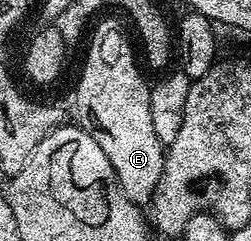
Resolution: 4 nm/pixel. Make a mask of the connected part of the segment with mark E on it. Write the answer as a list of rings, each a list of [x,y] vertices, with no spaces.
[[[104,19],[92,28],[88,40],[89,52],[77,79],[76,122],[88,135],[95,137],[95,145],[107,153],[107,161],[111,161],[111,169],[115,169],[115,177],[121,183],[123,193],[127,193],[132,203],[145,205],[152,200],[159,177],[163,177],[167,147],[159,141],[159,137],[155,137],[149,100],[150,84],[145,83],[137,68],[133,47],[119,20]]]

